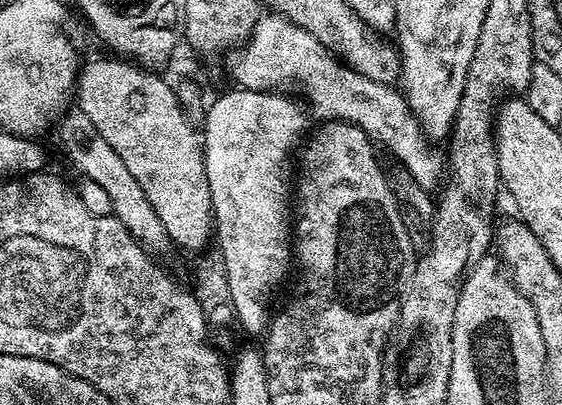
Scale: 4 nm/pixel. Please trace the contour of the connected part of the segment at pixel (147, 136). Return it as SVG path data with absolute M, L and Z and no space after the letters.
M121 58L111 59L115 60L91 60L88 64L86 61L80 67L77 77L78 111L89 114L89 122L97 126L97 134L117 150L129 174L137 178L141 190L145 190L145 198L149 198L149 206L157 210L157 218L161 218L161 226L165 226L168 241L172 245L180 244L194 254L202 253L206 249L203 247L213 240L213 217L200 133L179 104L179 94L174 87L170 88L161 77L154 76L151 73L154 71Z

